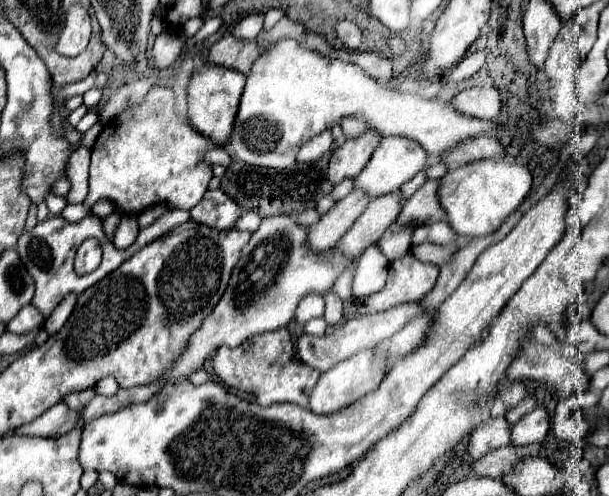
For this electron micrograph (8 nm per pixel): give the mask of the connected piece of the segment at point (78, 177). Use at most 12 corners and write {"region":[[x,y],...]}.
{"region":[[91,149],[70,156],[67,203],[83,203],[89,190]]}

